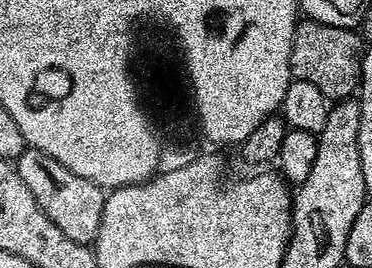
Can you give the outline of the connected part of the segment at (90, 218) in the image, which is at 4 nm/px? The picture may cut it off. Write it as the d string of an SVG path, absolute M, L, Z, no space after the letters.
M27 149L25 153L16 160L18 176L28 185L28 193L36 197L36 205L44 209L48 221L64 233L64 237L72 237L77 243L93 244L100 233L100 221L104 213L107 192L97 187L88 177L79 177L72 173L72 169L64 169L60 161L48 157L48 153Z

